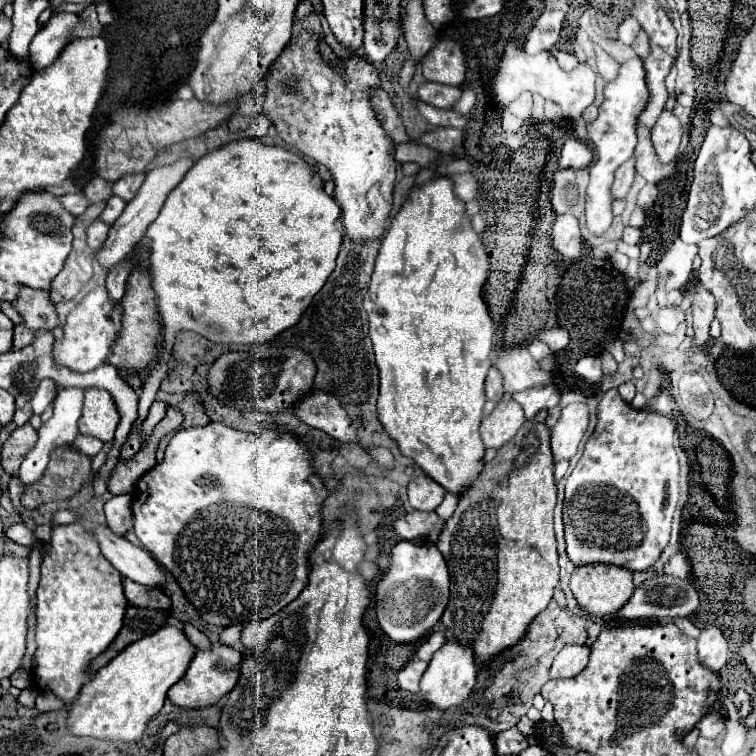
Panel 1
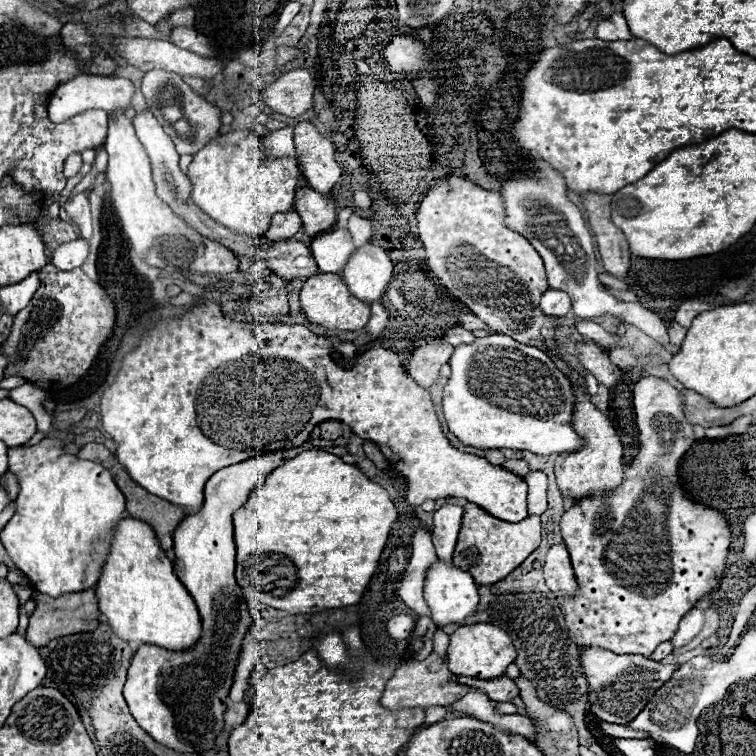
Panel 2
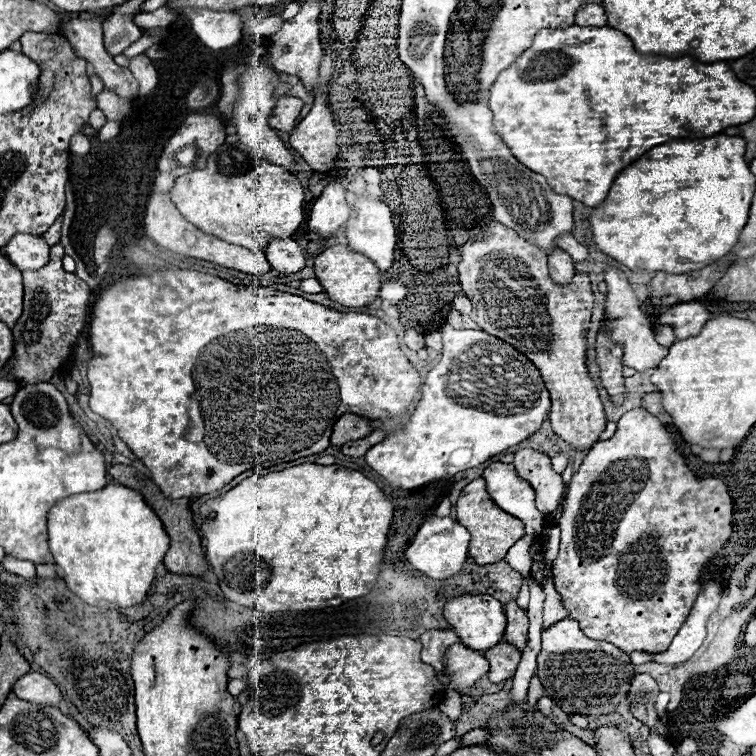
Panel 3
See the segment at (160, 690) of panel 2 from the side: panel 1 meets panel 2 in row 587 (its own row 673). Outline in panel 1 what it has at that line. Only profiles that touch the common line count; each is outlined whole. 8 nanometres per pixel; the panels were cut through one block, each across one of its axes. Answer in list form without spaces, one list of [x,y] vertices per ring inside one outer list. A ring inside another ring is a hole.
[[[214,644],[210,650],[198,650],[184,674],[184,678],[180,682],[176,682],[170,690],[168,690],[168,698],[182,708],[206,708],[216,704],[224,694],[228,694],[240,672],[238,672],[238,664],[240,664],[242,656],[238,650],[224,646],[224,644]]]

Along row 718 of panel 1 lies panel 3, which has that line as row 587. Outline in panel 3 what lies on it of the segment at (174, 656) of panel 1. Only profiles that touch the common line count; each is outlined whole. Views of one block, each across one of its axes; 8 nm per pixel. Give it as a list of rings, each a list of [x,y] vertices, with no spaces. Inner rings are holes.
[[[110,482],[104,490],[74,494],[58,500],[48,514],[48,546],[54,556],[56,568],[60,570],[66,586],[80,596],[84,602],[102,608],[130,608],[140,604],[154,582],[156,564],[162,562],[168,550],[168,534],[156,512],[146,504],[142,494]]]

